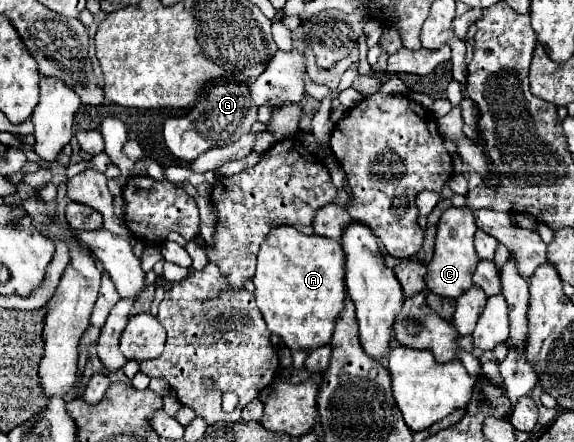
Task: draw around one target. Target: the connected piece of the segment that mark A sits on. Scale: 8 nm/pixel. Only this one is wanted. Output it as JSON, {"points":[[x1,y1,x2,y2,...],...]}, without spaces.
{"points":[[278,226,268,232,264,238,260,252,258,252,258,264,256,274,252,278,256,290,256,304,262,312,262,318,268,326,268,330,282,338,282,342,292,350,306,350,310,352,314,346,328,344,334,332,334,320,344,308,344,250,338,242,326,240,318,234,306,236,290,226]]}

